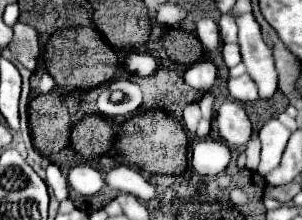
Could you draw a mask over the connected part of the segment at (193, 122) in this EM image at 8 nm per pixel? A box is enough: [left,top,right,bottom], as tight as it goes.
[183,104,199,134]

